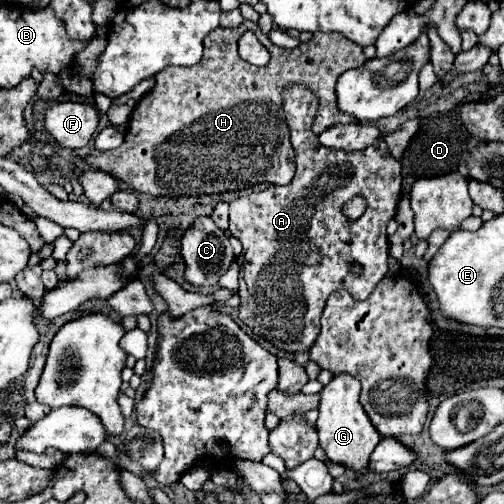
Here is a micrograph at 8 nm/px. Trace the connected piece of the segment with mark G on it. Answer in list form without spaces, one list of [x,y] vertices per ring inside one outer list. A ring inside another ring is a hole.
[[[334,376],[334,380],[320,392],[320,416],[316,420],[316,430],[320,436],[320,446],[330,462],[364,474],[368,470],[370,454],[380,442],[380,432],[376,432],[376,428],[360,408],[358,398],[360,382],[354,376]]]

